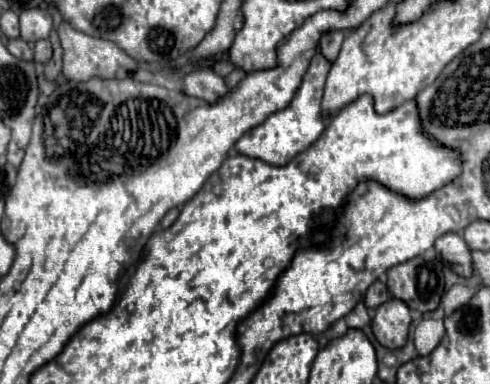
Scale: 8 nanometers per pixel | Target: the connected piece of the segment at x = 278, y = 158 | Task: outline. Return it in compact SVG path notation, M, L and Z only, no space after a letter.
M318 51L312 57L310 67L302 79L302 85L298 87L290 105L282 111L272 113L264 123L244 133L236 143L236 151L248 157L260 157L270 165L286 165L296 153L308 149L308 145L312 145L312 141L316 141L316 137L320 137L320 133L326 127L326 117L322 113L322 95L324 95L324 83L330 73L330 67L332 63Z

